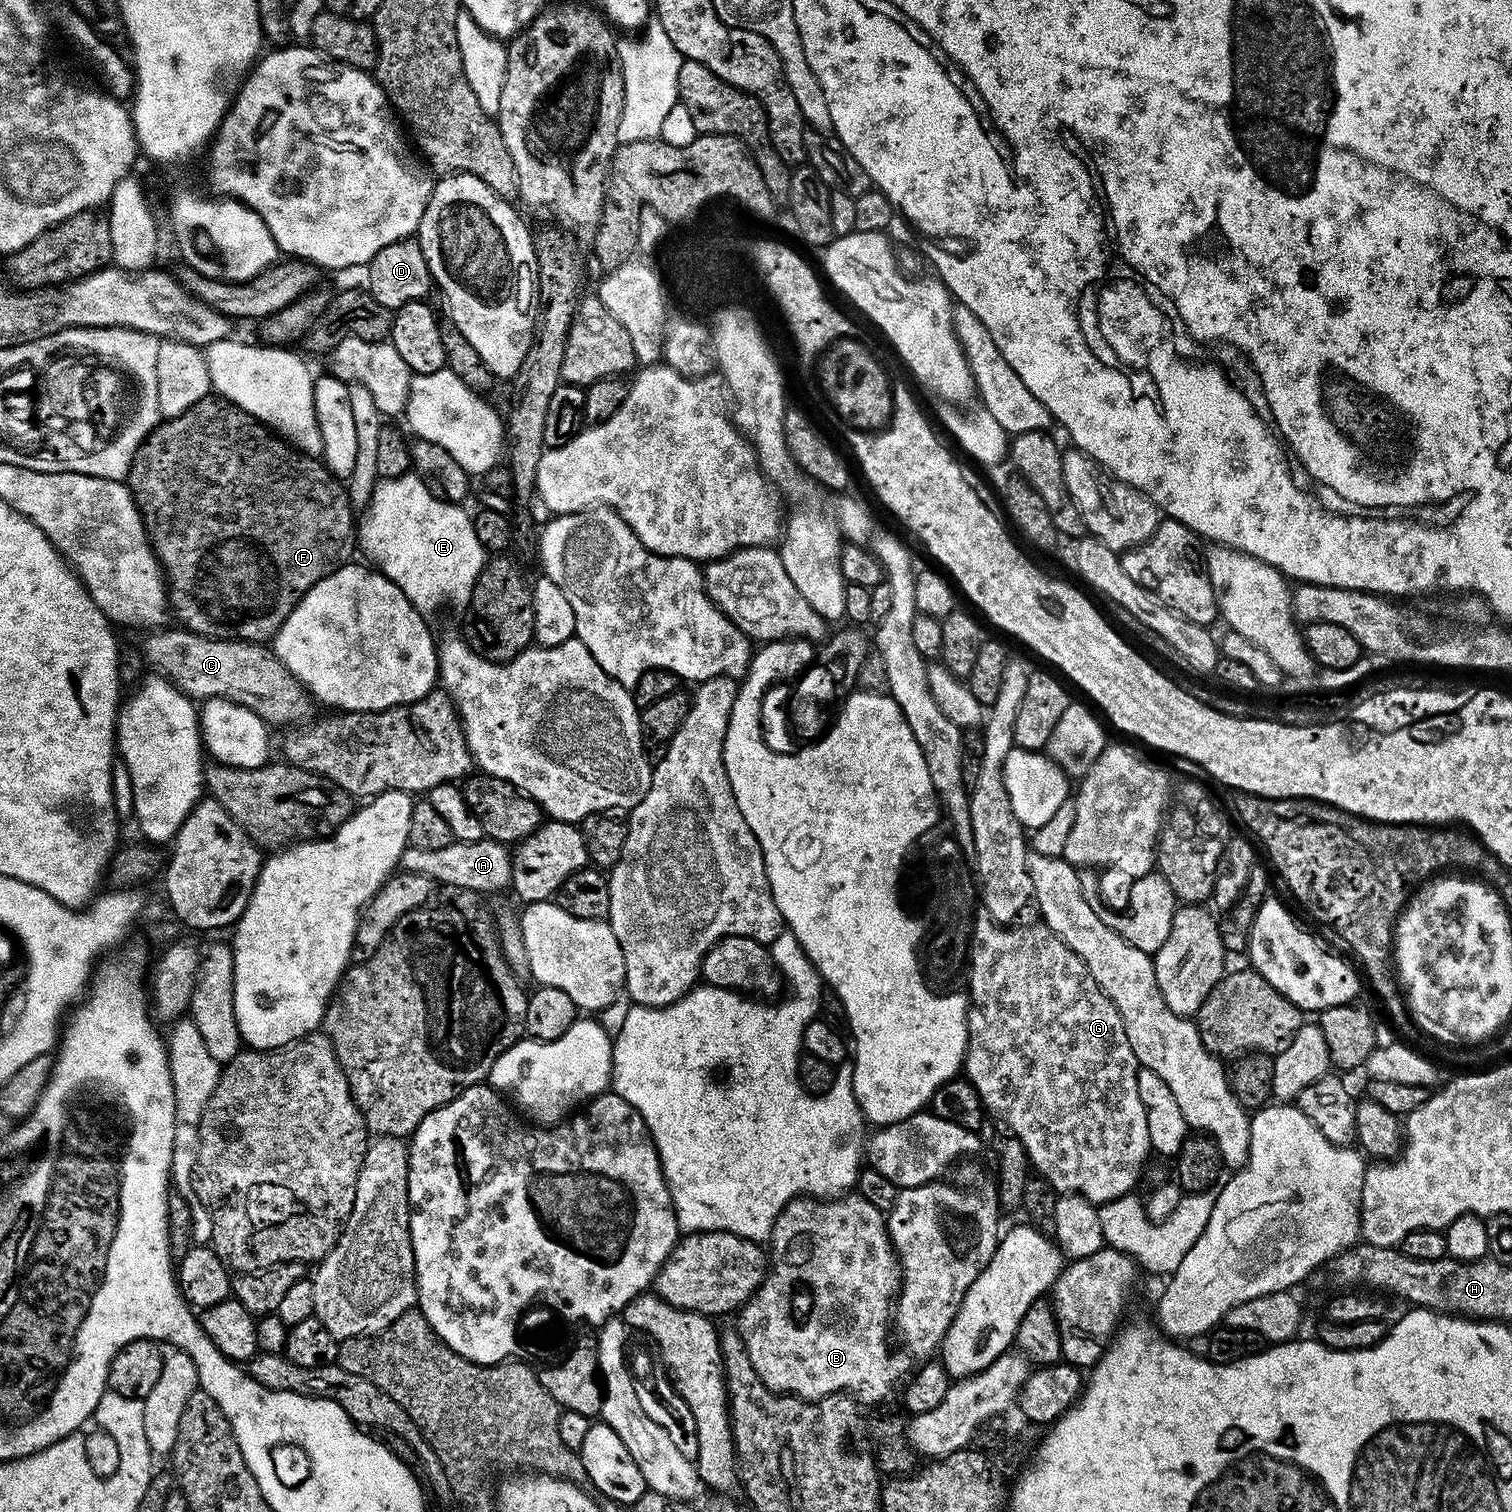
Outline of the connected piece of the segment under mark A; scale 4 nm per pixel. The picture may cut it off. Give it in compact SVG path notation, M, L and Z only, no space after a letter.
M485 838L474 842L456 840L450 846L442 846L442 850L422 850L409 846L404 849L399 867L406 872L426 874L426 878L445 888L465 888L487 894L511 885L512 861L513 853L505 845Z

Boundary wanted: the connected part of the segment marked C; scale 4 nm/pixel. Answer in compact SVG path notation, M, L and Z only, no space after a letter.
M176 628L170 629L169 632L149 631L144 644L142 643L142 655L157 673L168 677L178 690L191 697L193 701L203 702L221 696L224 700L232 700L235 704L246 706L254 714L258 714L258 718L268 726L299 726L313 719L313 697L308 689L294 678L294 674L286 670L286 666L276 657L271 647L251 640L210 640L207 636L199 636L197 632Z

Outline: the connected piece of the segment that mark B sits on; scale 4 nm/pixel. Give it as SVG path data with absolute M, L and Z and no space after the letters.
M844 1194L839 1198L797 1198L787 1204L784 1209L780 1211L780 1217L774 1222L772 1227L772 1235L770 1237L770 1245L772 1244L772 1252L770 1248L770 1263L768 1266L768 1275L760 1283L760 1289L744 1303L743 1308L739 1309L738 1317L740 1316L740 1325L738 1331L746 1354L750 1358L750 1366L754 1366L754 1374L758 1374L758 1378L762 1378L762 1382L771 1392L779 1392L789 1396L801 1396L803 1400L821 1400L827 1396L835 1396L837 1394L847 1394L855 1398L861 1405L876 1404L888 1391L892 1388L892 1383L900 1376L900 1371L903 1370L904 1364L896 1356L888 1356L888 1324L890 1328L890 1321L894 1316L894 1301L897 1299L902 1273L900 1270L900 1259L896 1256L895 1250L892 1248L892 1240L888 1237L888 1226L886 1223L885 1213L880 1212L874 1206L870 1206L870 1202L866 1202L866 1198L862 1198L859 1194Z

